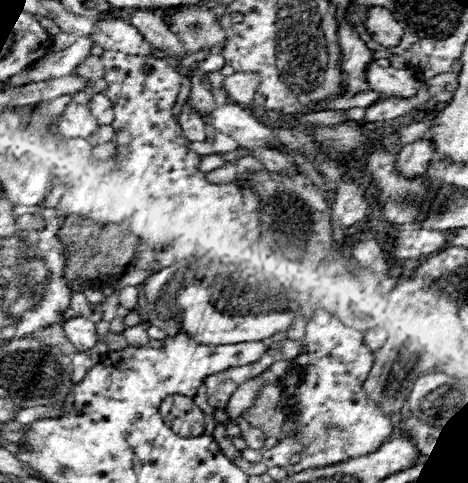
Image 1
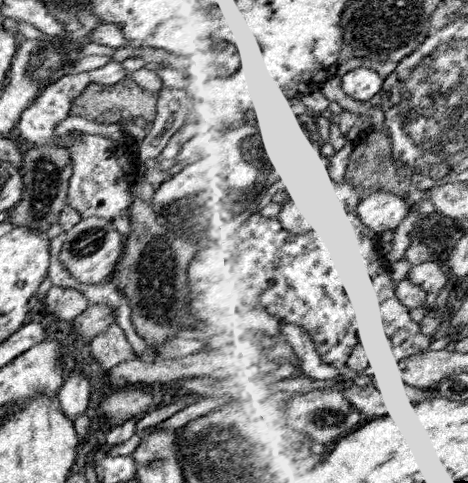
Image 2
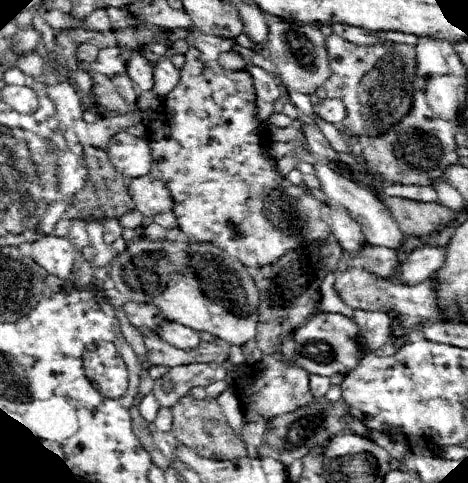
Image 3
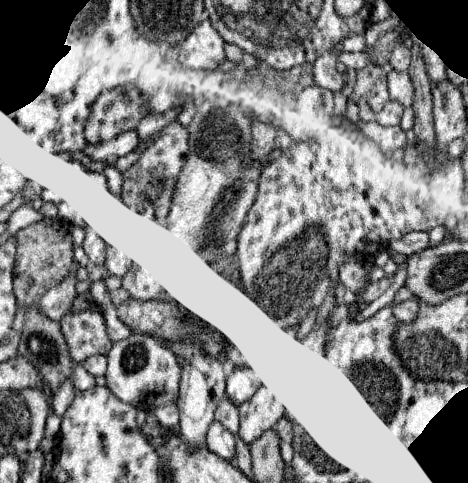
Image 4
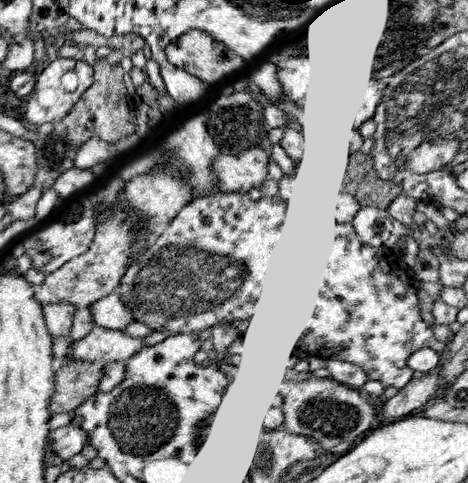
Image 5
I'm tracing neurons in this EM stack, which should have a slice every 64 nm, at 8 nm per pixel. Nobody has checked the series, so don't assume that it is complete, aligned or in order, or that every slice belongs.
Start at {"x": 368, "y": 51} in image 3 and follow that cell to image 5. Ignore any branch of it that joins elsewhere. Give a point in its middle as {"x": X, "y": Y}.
{"x": 267, "y": 457}

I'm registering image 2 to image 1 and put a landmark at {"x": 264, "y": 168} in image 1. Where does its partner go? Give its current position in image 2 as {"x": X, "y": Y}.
{"x": 216, "y": 335}

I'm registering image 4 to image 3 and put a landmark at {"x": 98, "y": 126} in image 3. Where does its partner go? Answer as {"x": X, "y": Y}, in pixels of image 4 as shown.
{"x": 335, "y": 72}

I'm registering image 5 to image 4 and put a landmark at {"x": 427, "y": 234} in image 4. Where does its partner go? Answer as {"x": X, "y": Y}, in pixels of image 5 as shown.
{"x": 367, "y": 378}

